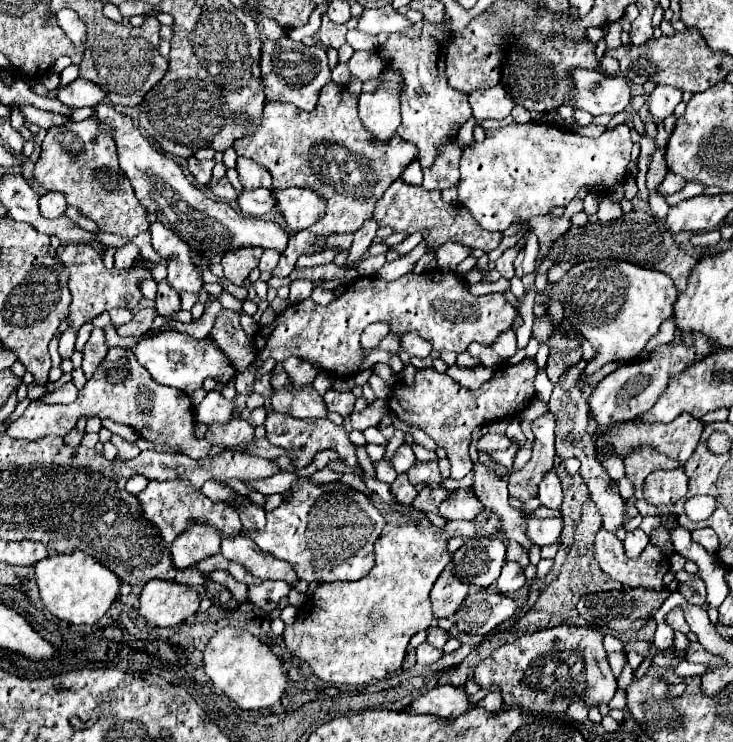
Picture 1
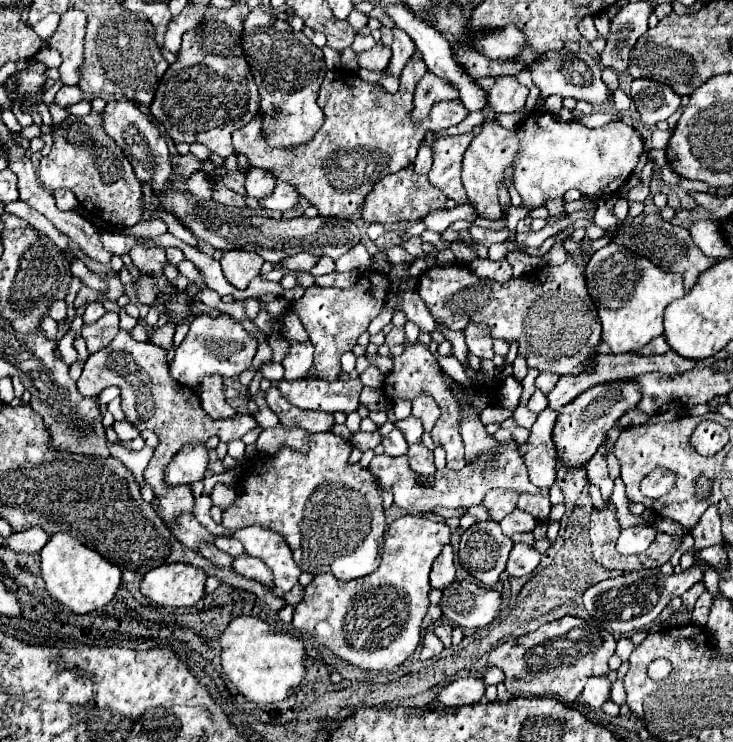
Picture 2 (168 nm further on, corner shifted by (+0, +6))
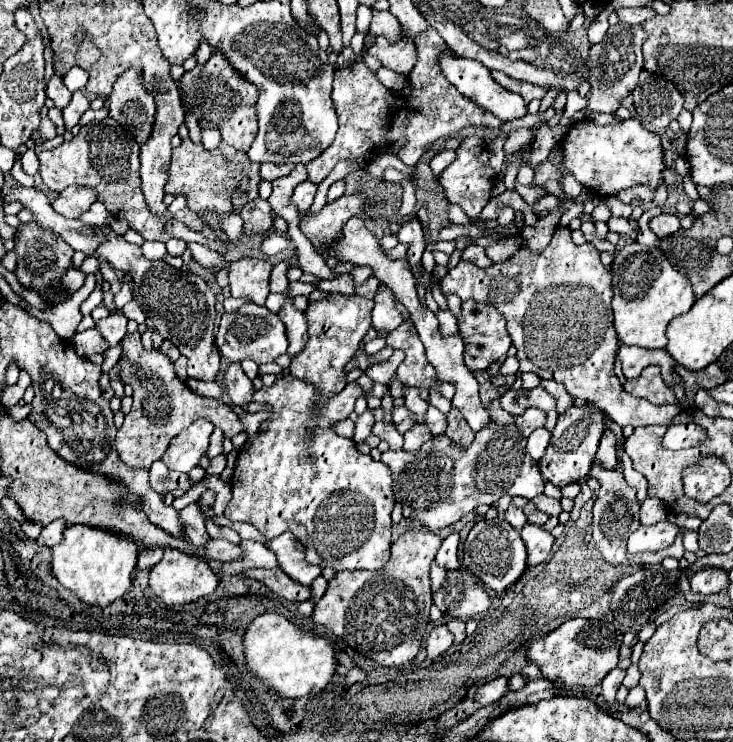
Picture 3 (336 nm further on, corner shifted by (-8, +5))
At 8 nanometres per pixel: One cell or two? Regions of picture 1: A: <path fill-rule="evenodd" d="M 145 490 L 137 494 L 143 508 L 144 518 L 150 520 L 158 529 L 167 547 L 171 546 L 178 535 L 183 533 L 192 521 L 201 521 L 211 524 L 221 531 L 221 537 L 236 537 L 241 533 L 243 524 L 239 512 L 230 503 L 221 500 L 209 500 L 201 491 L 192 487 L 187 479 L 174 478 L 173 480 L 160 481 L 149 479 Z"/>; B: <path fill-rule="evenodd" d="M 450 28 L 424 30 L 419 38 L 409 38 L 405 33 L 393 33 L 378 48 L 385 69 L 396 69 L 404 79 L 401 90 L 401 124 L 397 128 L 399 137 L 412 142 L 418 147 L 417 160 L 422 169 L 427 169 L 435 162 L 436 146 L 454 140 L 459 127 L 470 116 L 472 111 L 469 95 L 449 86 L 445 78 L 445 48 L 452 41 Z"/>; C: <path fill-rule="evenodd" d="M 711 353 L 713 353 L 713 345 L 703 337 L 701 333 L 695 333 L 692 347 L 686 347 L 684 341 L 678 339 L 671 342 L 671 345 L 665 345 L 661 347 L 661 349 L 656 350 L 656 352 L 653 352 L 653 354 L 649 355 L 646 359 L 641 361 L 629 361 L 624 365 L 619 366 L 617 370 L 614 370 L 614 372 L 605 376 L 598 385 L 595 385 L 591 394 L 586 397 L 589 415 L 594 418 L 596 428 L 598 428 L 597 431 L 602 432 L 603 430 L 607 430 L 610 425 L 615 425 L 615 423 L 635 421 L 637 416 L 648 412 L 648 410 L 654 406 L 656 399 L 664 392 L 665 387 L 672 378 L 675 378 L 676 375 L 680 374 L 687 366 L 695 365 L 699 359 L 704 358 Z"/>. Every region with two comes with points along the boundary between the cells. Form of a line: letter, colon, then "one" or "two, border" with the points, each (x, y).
A: one
B: one
C: one

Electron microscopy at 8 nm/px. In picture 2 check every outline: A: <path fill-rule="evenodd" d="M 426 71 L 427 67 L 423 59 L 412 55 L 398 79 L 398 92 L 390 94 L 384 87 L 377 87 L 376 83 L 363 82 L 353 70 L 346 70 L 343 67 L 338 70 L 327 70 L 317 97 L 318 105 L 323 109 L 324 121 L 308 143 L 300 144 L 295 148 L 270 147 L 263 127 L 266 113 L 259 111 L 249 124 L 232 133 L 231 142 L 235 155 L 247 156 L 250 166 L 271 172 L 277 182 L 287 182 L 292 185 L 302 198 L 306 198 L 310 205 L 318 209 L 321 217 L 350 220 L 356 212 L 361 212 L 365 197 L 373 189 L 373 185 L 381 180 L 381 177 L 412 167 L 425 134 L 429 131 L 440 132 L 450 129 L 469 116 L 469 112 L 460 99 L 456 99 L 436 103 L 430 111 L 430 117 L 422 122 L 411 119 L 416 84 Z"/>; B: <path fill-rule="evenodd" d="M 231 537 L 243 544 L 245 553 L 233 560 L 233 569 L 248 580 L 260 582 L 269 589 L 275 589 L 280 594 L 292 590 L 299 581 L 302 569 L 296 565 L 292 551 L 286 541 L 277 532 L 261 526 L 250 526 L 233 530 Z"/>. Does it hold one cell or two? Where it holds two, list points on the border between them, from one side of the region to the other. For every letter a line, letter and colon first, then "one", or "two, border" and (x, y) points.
A: one
B: two, border (245, 553), (258, 557), (265, 564), (273, 575), (275, 588)

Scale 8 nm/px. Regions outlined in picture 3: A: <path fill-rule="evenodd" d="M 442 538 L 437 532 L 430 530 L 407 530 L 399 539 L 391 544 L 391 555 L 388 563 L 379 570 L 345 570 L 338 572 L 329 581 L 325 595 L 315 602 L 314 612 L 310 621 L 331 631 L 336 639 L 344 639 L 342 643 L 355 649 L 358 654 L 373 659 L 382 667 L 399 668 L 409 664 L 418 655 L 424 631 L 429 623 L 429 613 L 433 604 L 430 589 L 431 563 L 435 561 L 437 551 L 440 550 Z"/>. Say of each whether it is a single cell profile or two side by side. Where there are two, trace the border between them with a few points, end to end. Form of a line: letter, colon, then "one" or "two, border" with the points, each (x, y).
A: one

